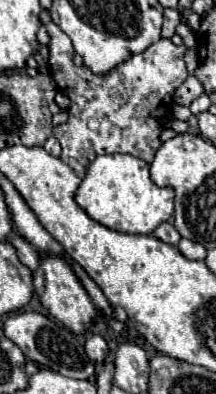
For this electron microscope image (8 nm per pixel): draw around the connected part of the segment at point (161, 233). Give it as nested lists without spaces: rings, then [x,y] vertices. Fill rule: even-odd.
[[[161,223],[153,235],[157,239],[161,239],[163,243],[169,243],[169,245],[177,245],[181,241],[181,235],[177,233],[177,229],[171,223]]]

